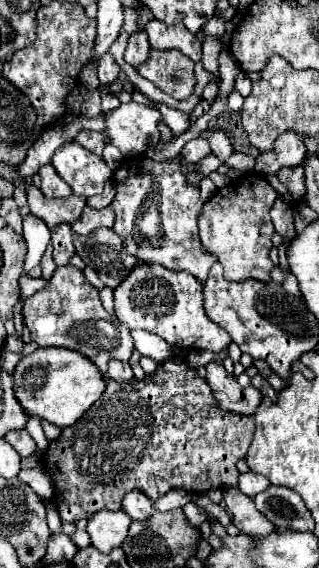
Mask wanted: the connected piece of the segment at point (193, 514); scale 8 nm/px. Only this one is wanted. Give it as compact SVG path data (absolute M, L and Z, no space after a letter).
M187 503L183 507L183 511L185 511L187 519L191 521L191 525L195 525L195 527L201 527L201 523L207 519L207 513L201 507L197 507L195 503Z

